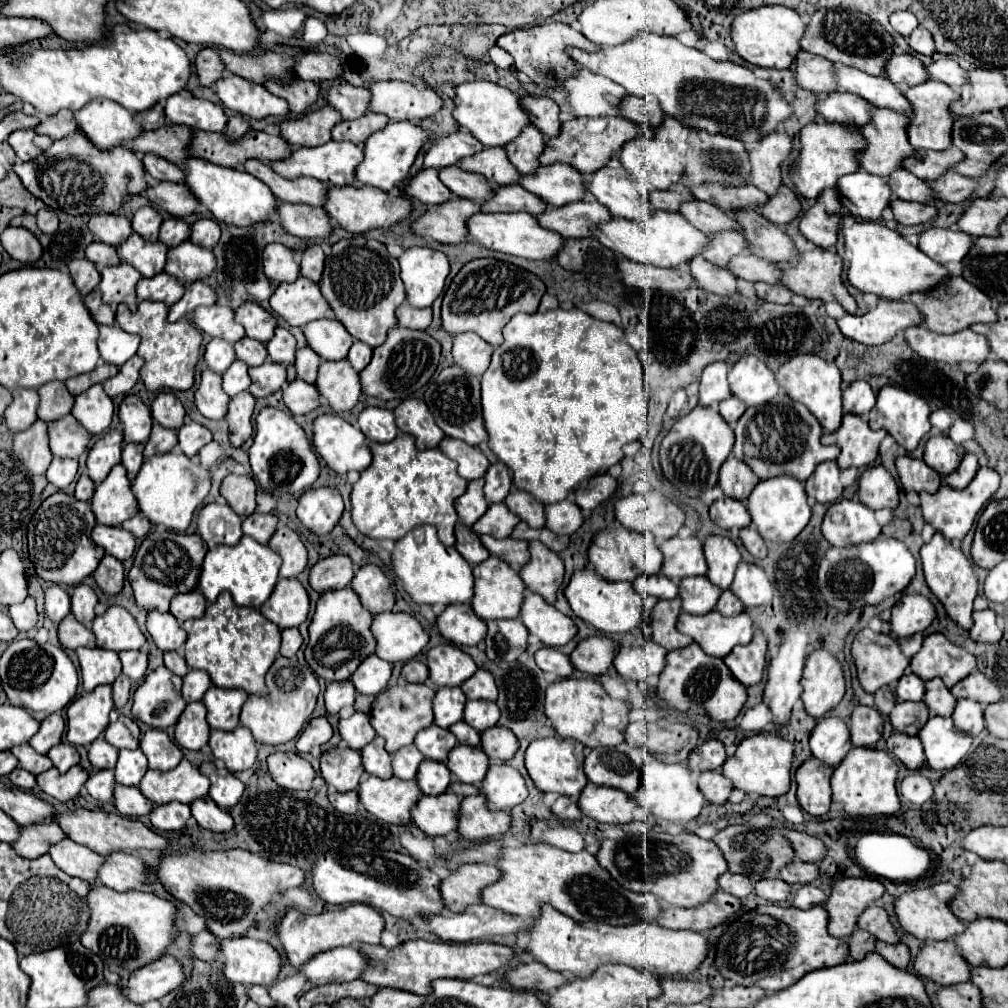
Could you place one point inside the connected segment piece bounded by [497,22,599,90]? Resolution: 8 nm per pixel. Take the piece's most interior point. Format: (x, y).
(540, 52)

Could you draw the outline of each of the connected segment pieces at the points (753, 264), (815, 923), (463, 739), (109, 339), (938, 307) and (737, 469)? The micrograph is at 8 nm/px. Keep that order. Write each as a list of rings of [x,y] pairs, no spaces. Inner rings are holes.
[[[741,254],[733,258],[733,262],[729,264],[729,270],[737,274],[737,278],[743,278],[749,282],[765,282],[771,286],[781,284],[781,278],[783,278],[783,272],[777,268],[777,264],[757,258],[755,254]]]
[[[777,904],[759,906],[731,922],[717,944],[715,966],[721,976],[733,984],[755,986],[769,976],[771,980],[777,980],[769,990],[783,990],[799,982],[807,972],[837,966],[849,958],[847,942],[831,936],[827,932],[827,922],[829,914],[823,906],[813,906],[809,910],[793,906],[783,908]]]
[[[457,722],[457,724],[453,724],[449,730],[455,734],[455,738],[457,738],[459,744],[465,744],[465,746],[479,746],[479,732],[473,730],[469,724]]]
[[[117,324],[113,326],[99,326],[99,354],[101,360],[113,366],[121,366],[131,356],[135,356],[139,340],[135,334],[127,334]]]
[[[953,276],[947,286],[941,286],[937,290],[911,294],[909,300],[925,316],[925,326],[933,332],[939,332],[939,334],[955,334],[955,332],[961,332],[961,330],[977,324],[977,322],[985,324],[985,322],[995,322],[997,320],[997,312],[991,306],[989,296],[985,296],[977,286],[969,284],[961,276]]]
[[[733,454],[725,460],[725,464],[719,470],[719,486],[723,488],[725,496],[745,502],[751,494],[751,490],[757,486],[759,478],[745,466],[745,462],[737,460]]]

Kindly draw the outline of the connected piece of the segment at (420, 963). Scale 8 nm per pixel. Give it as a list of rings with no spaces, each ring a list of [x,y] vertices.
[[[409,940],[397,948],[385,948],[381,944],[369,946],[359,944],[363,954],[371,960],[369,968],[363,972],[361,980],[377,988],[395,988],[407,990],[419,996],[429,996],[433,992],[431,982],[437,978],[461,978],[471,980],[481,974],[491,974],[505,964],[513,962],[515,952],[509,946],[493,942],[467,942],[467,944],[447,944],[447,942],[427,942],[427,940]]]

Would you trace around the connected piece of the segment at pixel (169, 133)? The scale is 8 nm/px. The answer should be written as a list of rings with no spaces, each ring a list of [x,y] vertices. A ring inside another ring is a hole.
[[[167,124],[161,130],[143,132],[139,138],[133,140],[133,150],[143,154],[161,156],[173,164],[183,164],[189,158],[189,138],[193,138],[193,130],[177,124]]]

